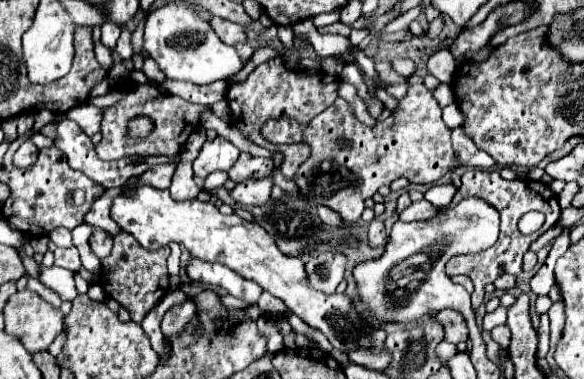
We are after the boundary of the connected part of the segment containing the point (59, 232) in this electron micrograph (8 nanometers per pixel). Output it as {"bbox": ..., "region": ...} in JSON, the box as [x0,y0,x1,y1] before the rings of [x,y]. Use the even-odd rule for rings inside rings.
{"bbox":[49,228,71,246],"region":[[[55,228],[49,238],[55,242],[55,246],[71,246],[71,230],[69,228]]]}

